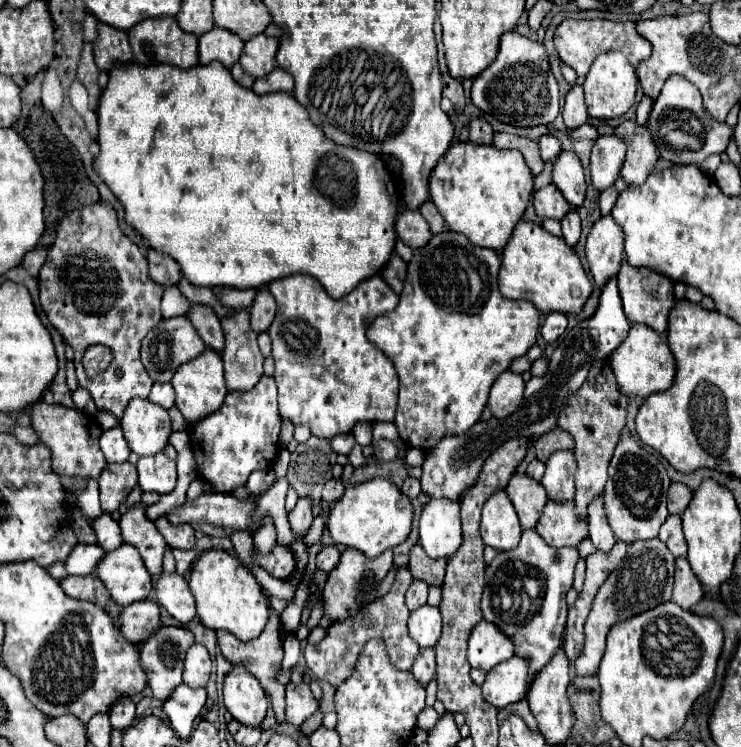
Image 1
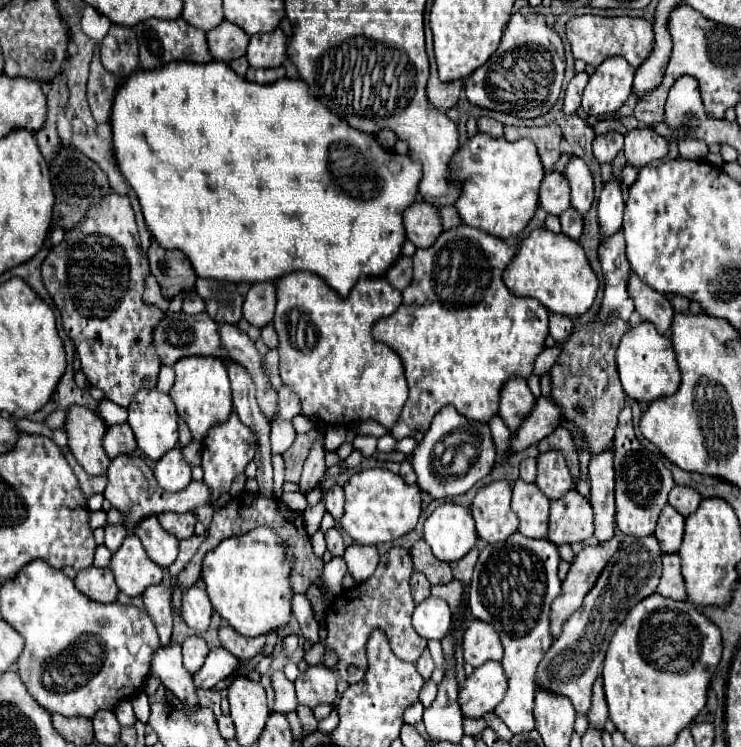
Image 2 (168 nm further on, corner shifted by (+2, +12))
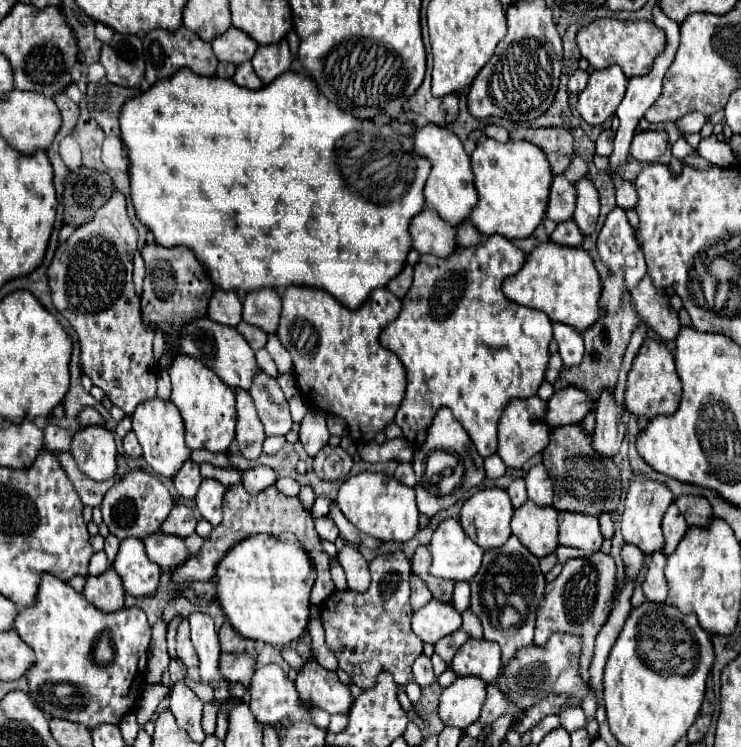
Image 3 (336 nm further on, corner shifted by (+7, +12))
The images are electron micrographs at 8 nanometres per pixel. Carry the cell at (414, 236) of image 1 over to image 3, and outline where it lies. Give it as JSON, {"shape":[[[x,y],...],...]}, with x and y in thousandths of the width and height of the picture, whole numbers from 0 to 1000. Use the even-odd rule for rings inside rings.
{"shape":[[[574,278],[568,286],[557,292],[555,319],[557,332],[565,340],[606,345],[617,332],[617,308],[579,278]]]}

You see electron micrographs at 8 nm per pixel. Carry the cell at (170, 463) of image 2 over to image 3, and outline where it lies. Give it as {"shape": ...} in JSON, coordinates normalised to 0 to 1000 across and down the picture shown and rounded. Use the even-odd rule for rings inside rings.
{"shape":[[[250,618],[244,632],[239,632],[239,637],[233,640],[233,648],[239,653],[239,659],[247,664],[247,667],[263,667],[269,651],[271,651],[271,643],[274,637],[269,635],[269,621],[263,618]]]}

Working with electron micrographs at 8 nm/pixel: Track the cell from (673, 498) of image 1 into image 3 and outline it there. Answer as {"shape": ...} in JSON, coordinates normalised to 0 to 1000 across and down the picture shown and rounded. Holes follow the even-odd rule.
{"shape":[[[919,664],[919,667],[911,669],[911,675],[919,683],[919,688],[924,691],[930,704],[954,707],[960,701],[962,683],[960,683],[960,675],[954,672],[954,667],[946,667],[946,664]]]}

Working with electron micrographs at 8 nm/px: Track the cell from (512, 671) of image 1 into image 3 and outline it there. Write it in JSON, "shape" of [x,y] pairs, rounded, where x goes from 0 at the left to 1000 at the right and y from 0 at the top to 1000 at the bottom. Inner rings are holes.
{"shape":[[[619,905],[606,921],[598,924],[590,945],[590,959],[601,972],[628,977],[646,961],[655,940],[655,913],[644,905]]]}

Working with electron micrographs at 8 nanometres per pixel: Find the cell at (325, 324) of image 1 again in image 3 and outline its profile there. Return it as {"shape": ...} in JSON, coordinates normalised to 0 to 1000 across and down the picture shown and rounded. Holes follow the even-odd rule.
{"shape":[[[393,383],[382,396],[382,418],[374,439],[374,452],[395,479],[395,501],[406,527],[417,544],[433,546],[441,554],[457,557],[471,570],[471,584],[479,592],[501,592],[509,578],[517,578],[530,565],[549,519],[549,498],[541,482],[511,461],[511,444],[530,431],[541,418],[541,402],[522,386],[509,386],[495,404],[482,415],[468,415],[447,394],[422,386]]]}

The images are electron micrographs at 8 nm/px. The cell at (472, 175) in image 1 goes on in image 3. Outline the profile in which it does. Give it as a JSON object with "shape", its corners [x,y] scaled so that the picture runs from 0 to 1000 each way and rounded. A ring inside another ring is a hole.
{"shape":[[[652,185],[638,209],[641,249],[646,257],[644,278],[636,284],[636,297],[652,316],[673,313],[684,321],[714,319],[722,305],[735,292],[741,252],[746,244],[746,230],[735,203],[717,190],[671,190],[665,185]]]}

